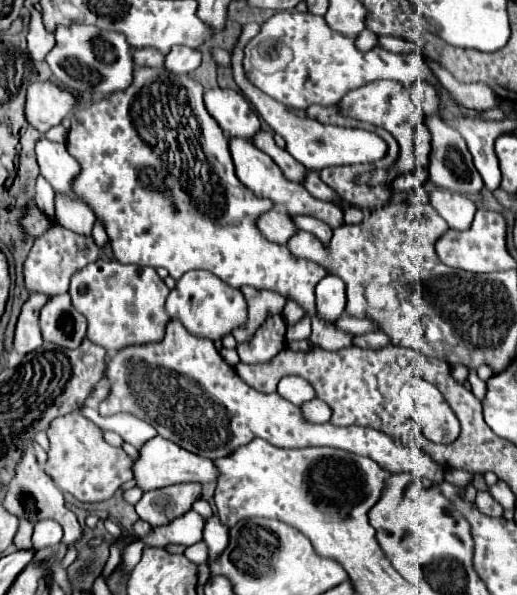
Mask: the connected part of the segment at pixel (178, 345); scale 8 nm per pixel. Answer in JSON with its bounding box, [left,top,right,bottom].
[99,319,411,473]

